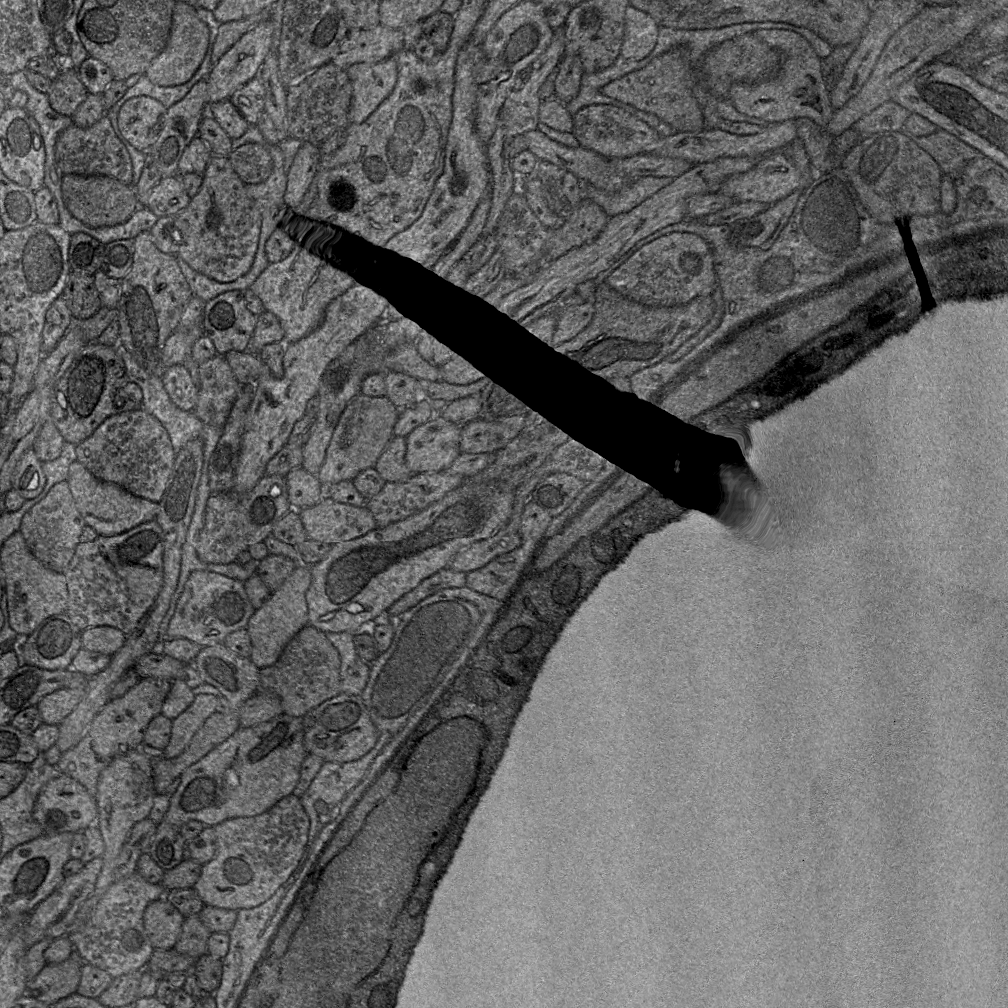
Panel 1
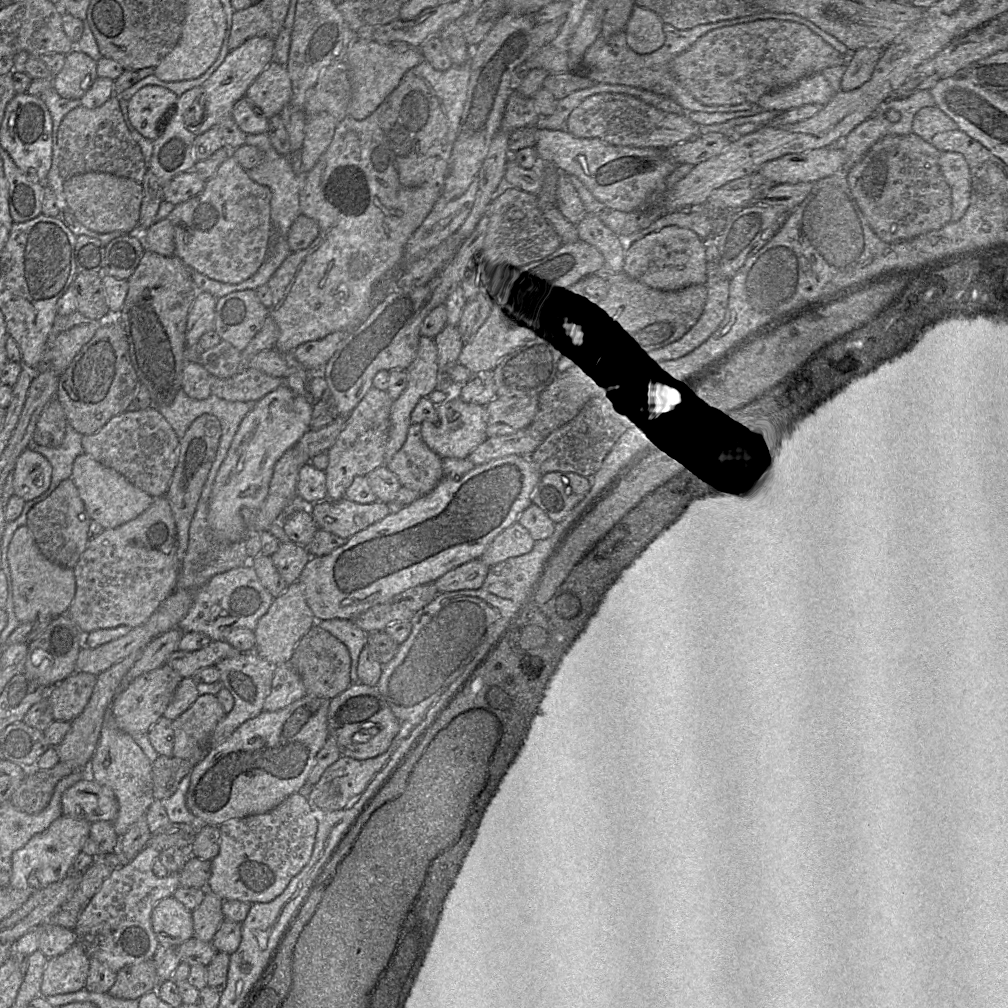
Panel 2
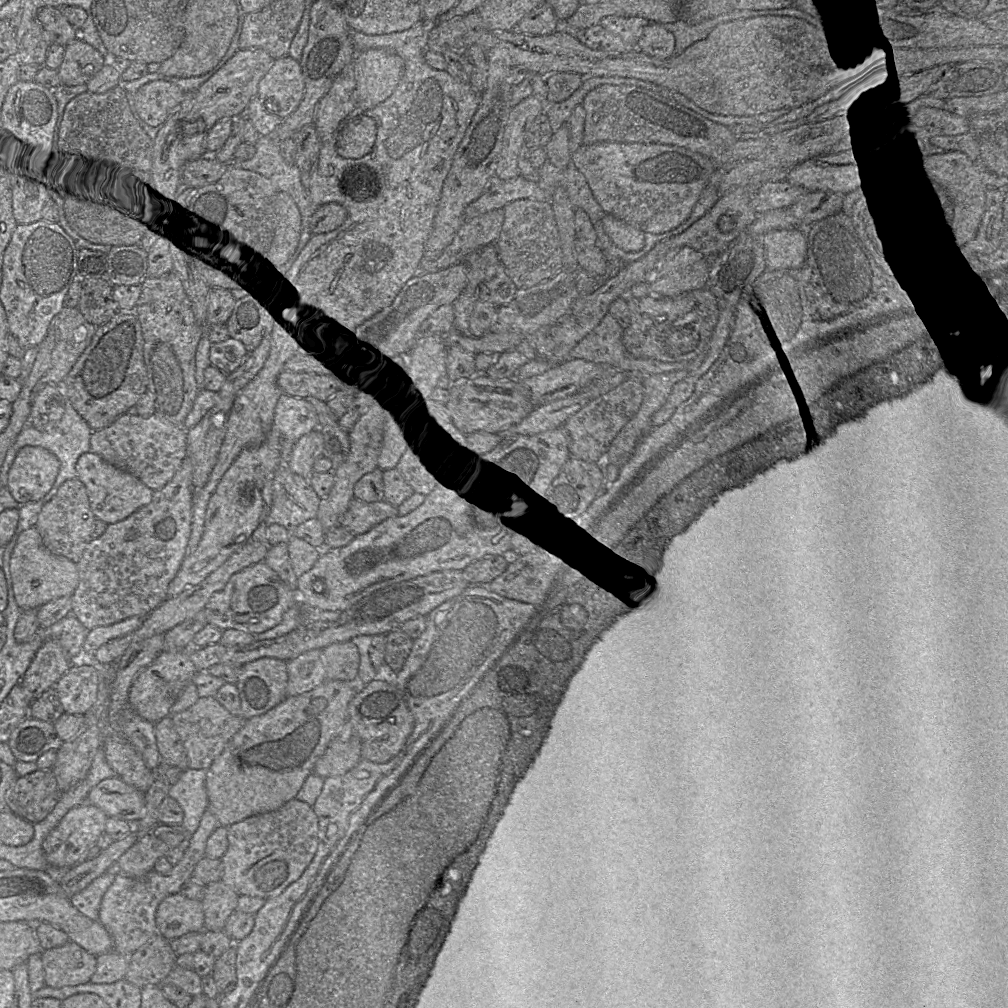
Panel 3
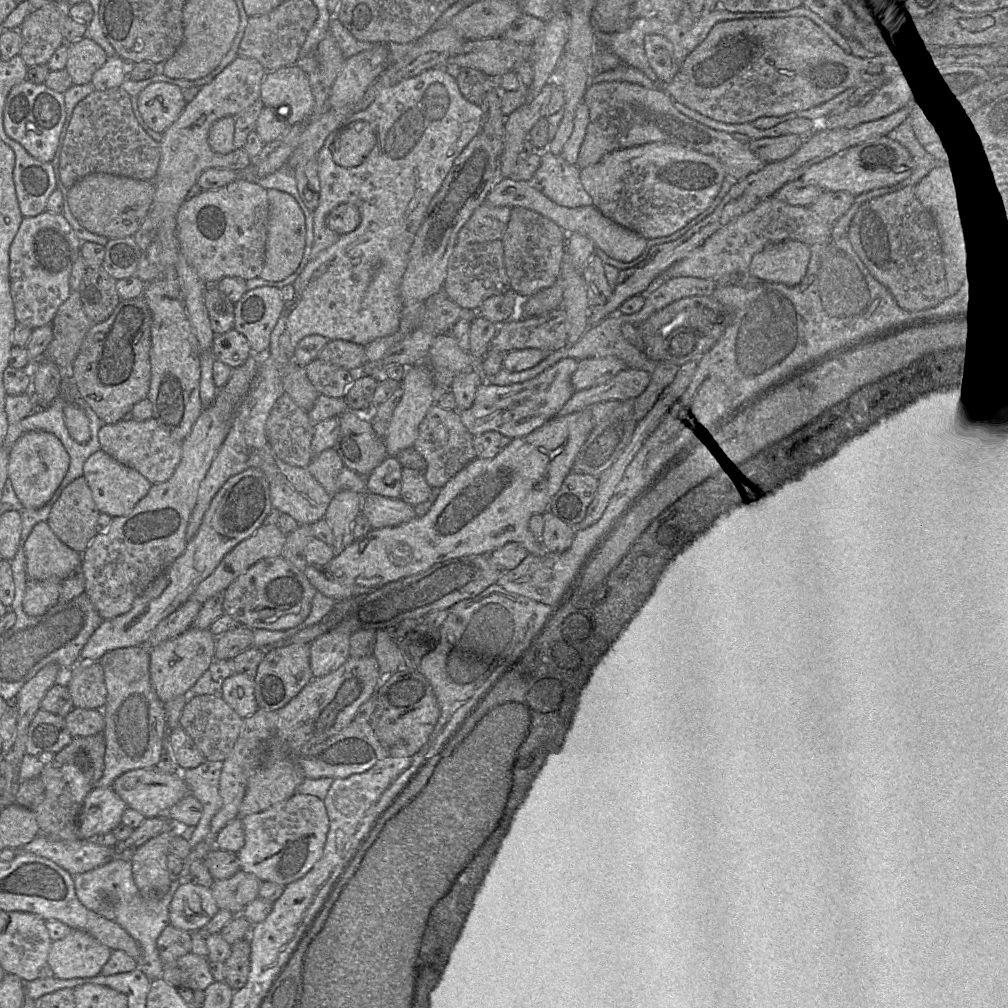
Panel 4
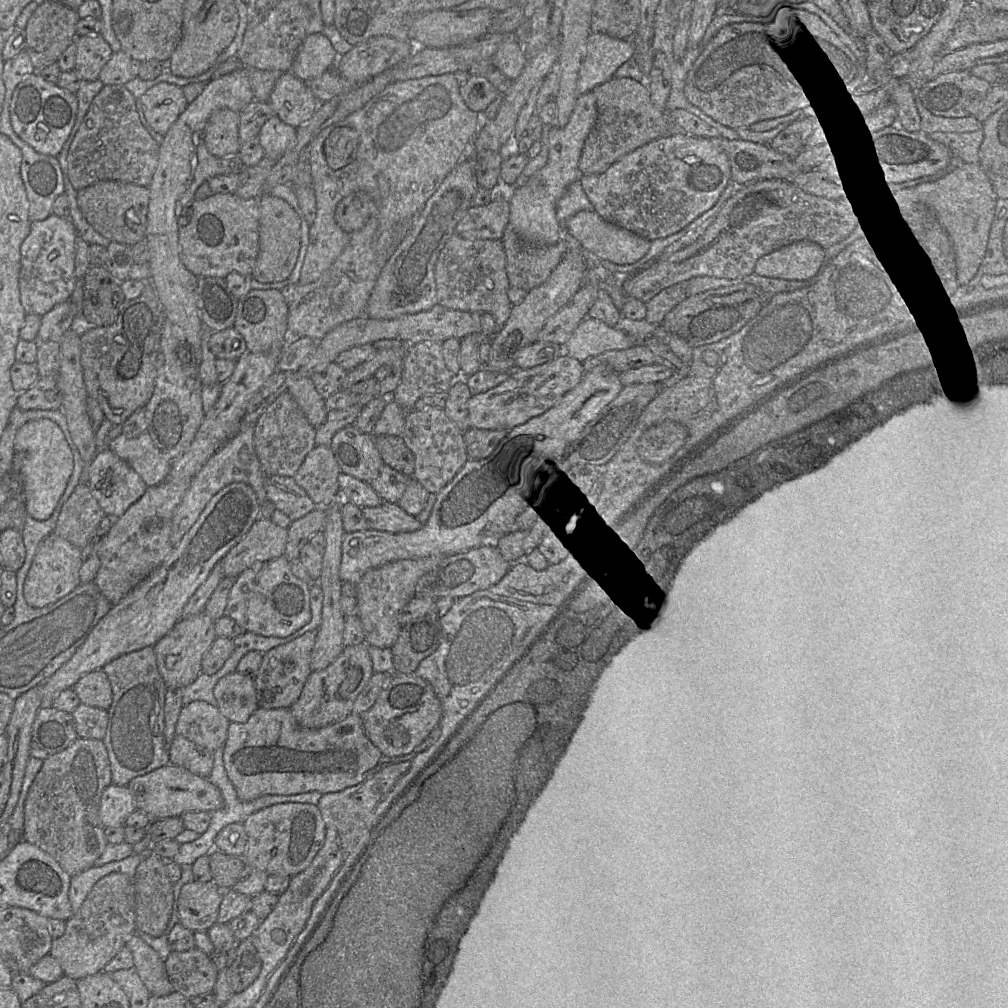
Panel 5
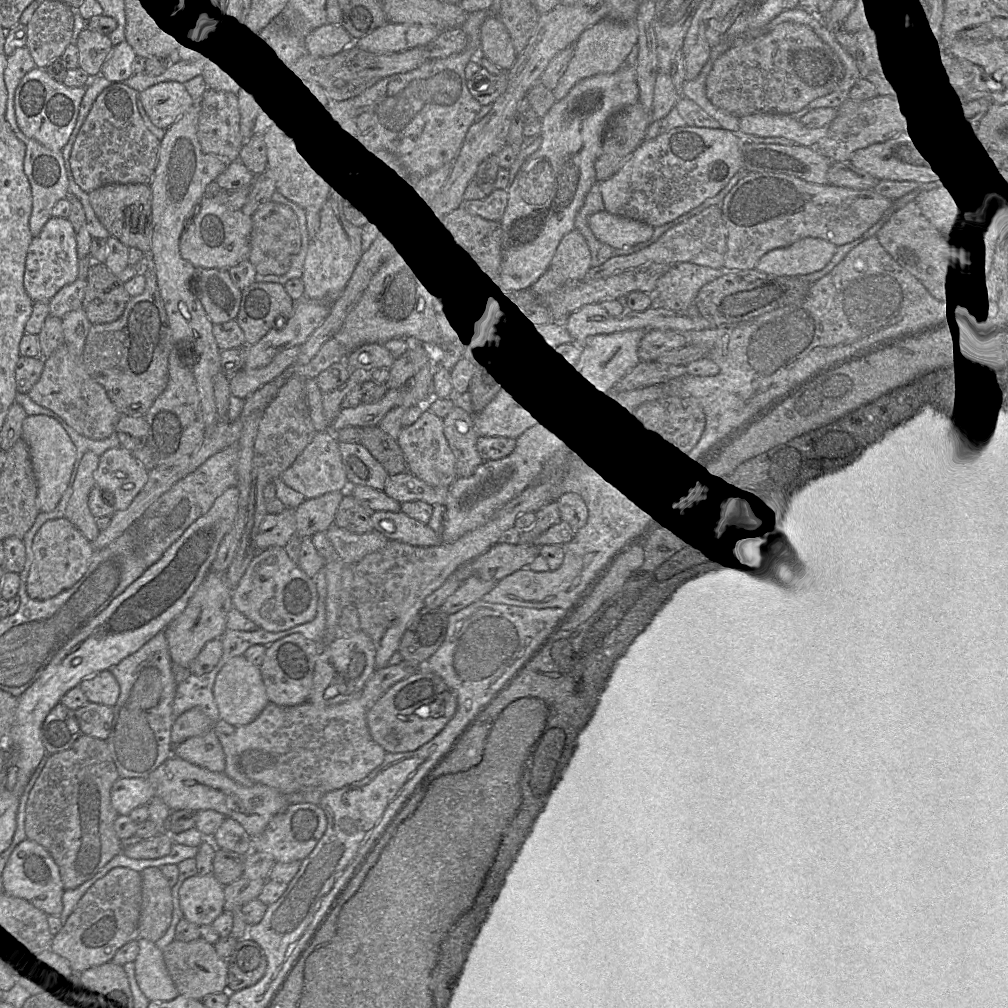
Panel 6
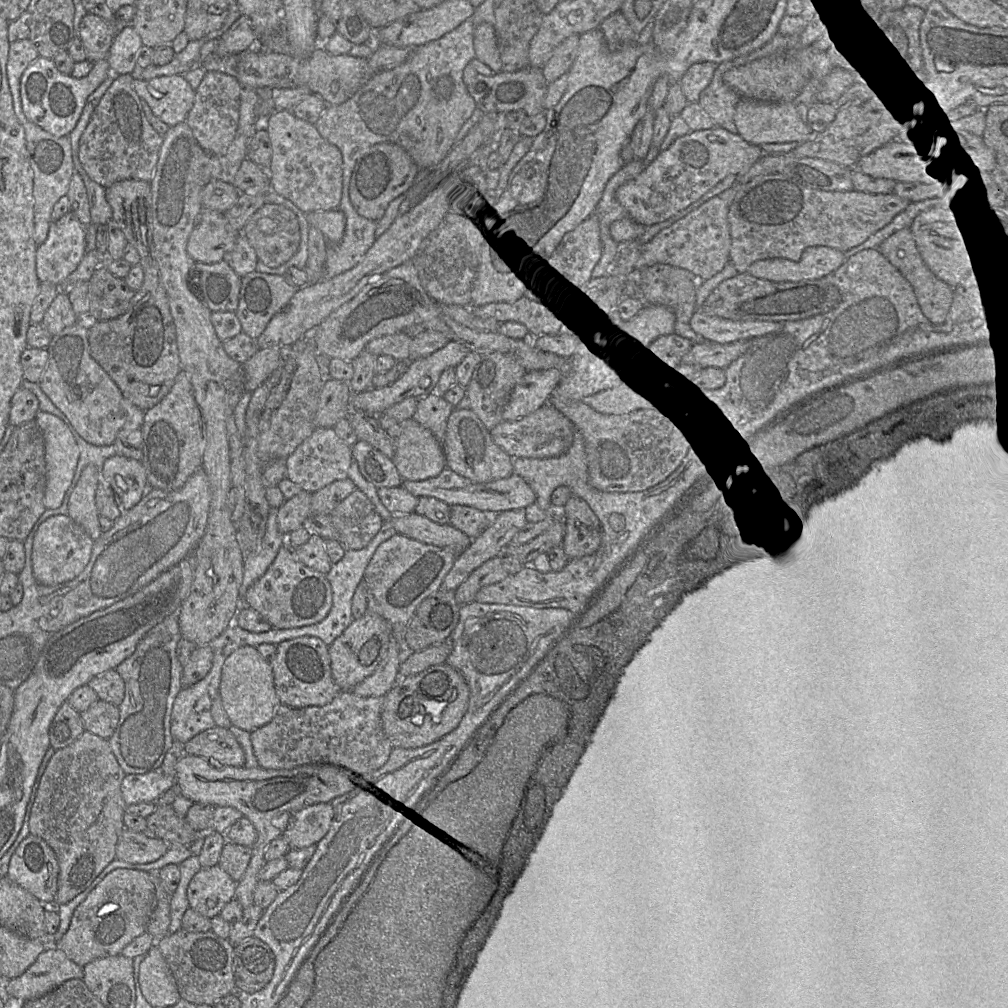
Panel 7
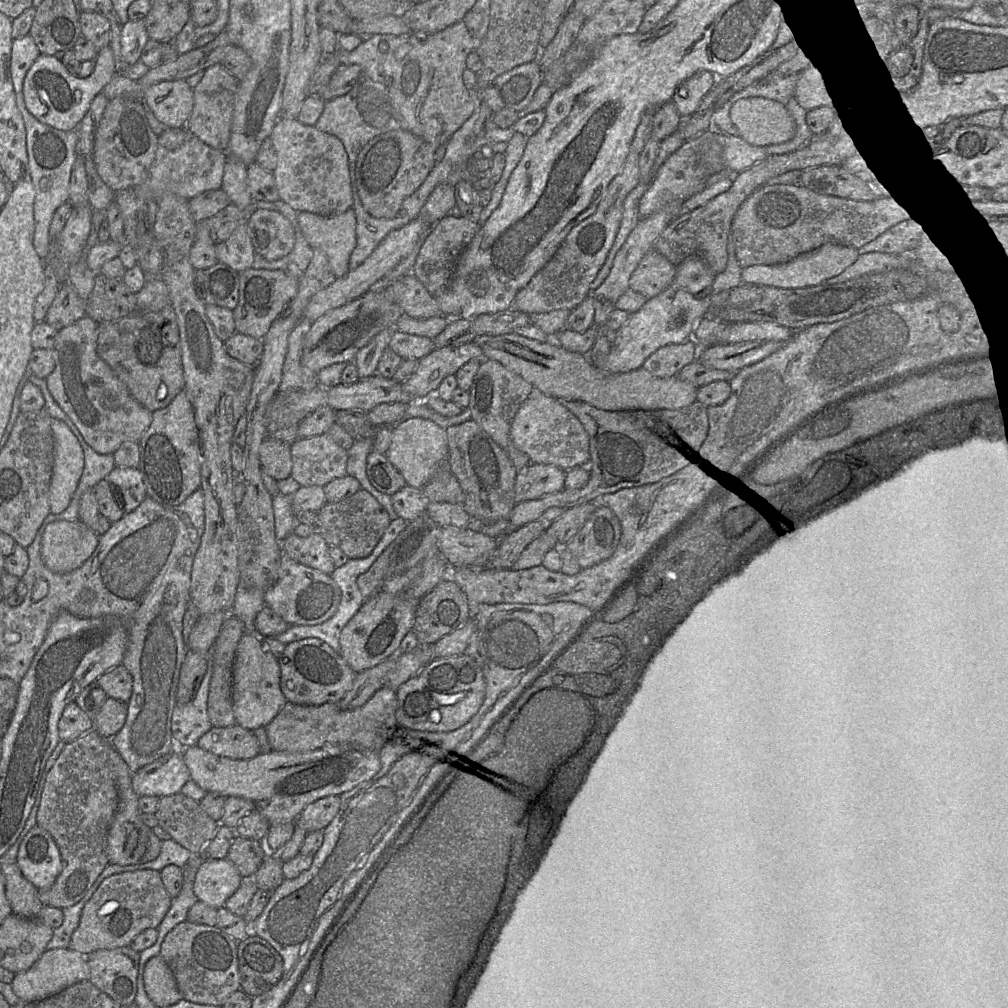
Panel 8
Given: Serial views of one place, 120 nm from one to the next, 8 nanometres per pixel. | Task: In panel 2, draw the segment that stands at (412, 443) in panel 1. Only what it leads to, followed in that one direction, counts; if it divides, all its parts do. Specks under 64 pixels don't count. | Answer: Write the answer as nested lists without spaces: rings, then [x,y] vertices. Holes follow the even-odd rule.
[[[447,398],[437,406],[434,420],[421,423],[421,436],[425,444],[442,459],[468,458],[468,456],[488,437],[486,406],[466,403],[458,398]]]

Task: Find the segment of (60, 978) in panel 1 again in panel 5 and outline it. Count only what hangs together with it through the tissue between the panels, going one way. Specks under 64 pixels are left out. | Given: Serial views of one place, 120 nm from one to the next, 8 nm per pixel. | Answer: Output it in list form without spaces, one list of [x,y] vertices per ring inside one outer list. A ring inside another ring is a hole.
[[[114,872],[101,878],[93,886],[79,911],[66,921],[65,933],[53,940],[50,955],[61,965],[64,975],[80,980],[84,977],[105,971],[110,960],[125,947],[127,939],[136,934],[135,888],[133,879],[127,874]]]

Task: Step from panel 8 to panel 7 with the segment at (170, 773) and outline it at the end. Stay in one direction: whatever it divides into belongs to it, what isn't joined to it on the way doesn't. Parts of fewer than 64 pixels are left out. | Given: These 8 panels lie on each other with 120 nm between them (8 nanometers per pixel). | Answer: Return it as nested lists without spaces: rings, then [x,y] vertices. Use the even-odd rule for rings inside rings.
[[[160,769],[125,775],[121,782],[121,795],[126,806],[141,802],[155,803],[175,783],[175,775],[164,774]]]

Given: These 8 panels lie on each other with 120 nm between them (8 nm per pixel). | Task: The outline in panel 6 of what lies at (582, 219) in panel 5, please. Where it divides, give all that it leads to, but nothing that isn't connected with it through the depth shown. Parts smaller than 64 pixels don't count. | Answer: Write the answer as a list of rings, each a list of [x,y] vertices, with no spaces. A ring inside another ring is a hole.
[[[606,211],[590,216],[588,226],[600,242],[616,250],[646,242],[653,235],[651,226]]]

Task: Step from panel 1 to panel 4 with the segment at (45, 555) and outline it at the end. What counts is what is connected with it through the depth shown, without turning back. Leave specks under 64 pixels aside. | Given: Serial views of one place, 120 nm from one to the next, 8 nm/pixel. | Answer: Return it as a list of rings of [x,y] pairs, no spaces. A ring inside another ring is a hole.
[[[81,476],[64,488],[46,522],[61,542],[83,554],[96,535],[99,515],[91,489]]]

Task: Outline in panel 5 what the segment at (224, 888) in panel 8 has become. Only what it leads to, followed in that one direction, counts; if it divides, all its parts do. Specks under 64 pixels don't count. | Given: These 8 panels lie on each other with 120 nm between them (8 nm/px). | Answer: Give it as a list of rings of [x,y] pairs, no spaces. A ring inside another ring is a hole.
[[[191,881],[183,885],[178,898],[179,923],[191,931],[205,931],[217,922],[223,891],[211,882]]]

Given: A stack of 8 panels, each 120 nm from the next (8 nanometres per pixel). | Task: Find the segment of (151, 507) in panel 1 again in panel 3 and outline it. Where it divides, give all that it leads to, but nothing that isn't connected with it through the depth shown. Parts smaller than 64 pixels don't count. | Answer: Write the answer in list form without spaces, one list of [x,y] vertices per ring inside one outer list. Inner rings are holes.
[[[91,451],[83,453],[78,458],[75,468],[77,478],[85,485],[95,518],[107,524],[127,518],[139,508],[147,505],[152,499],[154,491],[137,477],[114,467]]]

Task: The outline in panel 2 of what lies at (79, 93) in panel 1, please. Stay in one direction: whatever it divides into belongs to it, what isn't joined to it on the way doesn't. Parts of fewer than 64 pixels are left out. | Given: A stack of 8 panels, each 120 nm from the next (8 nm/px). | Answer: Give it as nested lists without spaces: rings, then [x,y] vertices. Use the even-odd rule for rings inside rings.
[[[72,49],[58,74],[52,78],[52,88],[65,99],[81,99],[97,79],[97,61]]]

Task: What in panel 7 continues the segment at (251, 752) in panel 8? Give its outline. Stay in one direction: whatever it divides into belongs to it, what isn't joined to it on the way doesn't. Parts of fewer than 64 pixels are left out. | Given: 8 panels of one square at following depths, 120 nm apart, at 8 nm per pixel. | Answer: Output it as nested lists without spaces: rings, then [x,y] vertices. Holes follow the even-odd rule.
[[[215,726],[200,732],[184,744],[184,751],[223,766],[244,767],[244,751],[226,728]]]

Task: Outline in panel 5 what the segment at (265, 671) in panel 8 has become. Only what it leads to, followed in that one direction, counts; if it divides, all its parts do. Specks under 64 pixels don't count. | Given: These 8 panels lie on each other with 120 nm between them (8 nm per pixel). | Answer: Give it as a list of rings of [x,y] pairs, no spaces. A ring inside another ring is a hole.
[[[238,671],[219,679],[214,695],[221,714],[230,722],[244,723],[259,708],[254,676]]]

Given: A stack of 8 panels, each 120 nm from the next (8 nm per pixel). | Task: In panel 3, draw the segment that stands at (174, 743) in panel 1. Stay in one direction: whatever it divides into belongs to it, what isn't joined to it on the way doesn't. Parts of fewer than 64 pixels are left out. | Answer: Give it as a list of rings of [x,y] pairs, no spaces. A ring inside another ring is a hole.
[[[199,697],[195,704],[173,715],[172,718],[187,753],[188,769],[196,770],[208,770],[244,722],[241,717],[235,716],[225,709],[215,697]]]

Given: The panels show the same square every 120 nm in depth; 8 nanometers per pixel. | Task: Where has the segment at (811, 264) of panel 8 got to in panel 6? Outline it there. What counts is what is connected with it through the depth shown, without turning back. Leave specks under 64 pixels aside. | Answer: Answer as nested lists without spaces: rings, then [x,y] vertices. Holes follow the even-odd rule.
[[[815,238],[802,239],[789,247],[774,249],[763,255],[755,270],[777,277],[800,277],[822,270],[837,247]]]

